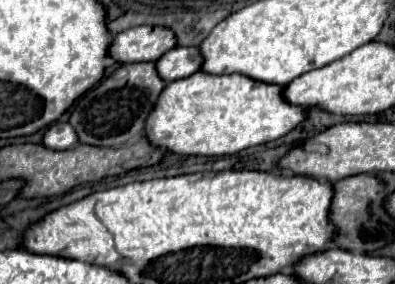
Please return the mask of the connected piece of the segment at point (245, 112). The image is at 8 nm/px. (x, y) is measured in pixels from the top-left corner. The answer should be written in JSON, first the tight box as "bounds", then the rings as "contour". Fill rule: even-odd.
{"bounds":[146,72,308,156],"contour":[[[196,72],[188,78],[168,82],[164,92],[158,98],[156,108],[146,120],[146,136],[154,146],[166,148],[176,154],[202,154],[202,156],[222,156],[236,154],[244,148],[266,144],[278,140],[292,132],[308,116],[306,108],[290,104],[284,98],[284,86],[280,84],[262,84],[260,80],[250,80],[244,74],[208,74]]]}

